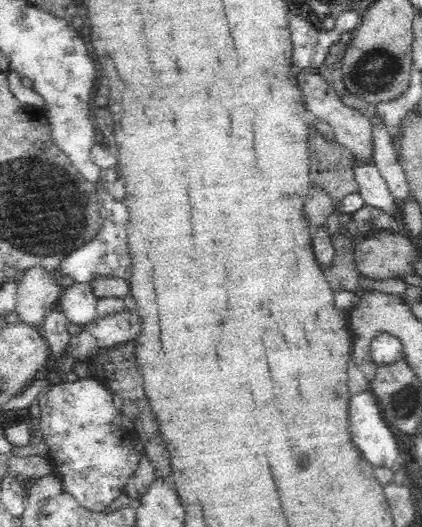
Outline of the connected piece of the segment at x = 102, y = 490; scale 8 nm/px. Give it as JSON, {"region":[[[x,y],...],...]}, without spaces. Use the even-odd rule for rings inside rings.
{"region":[[[93,377],[50,384],[42,394],[39,422],[42,437],[49,449],[47,458],[54,462],[56,469],[62,473],[63,490],[72,493],[83,507],[92,511],[104,511],[111,507],[112,501],[123,491],[127,479],[138,468],[142,455],[130,444],[132,432],[125,430],[119,423],[112,394],[104,384]]]}

